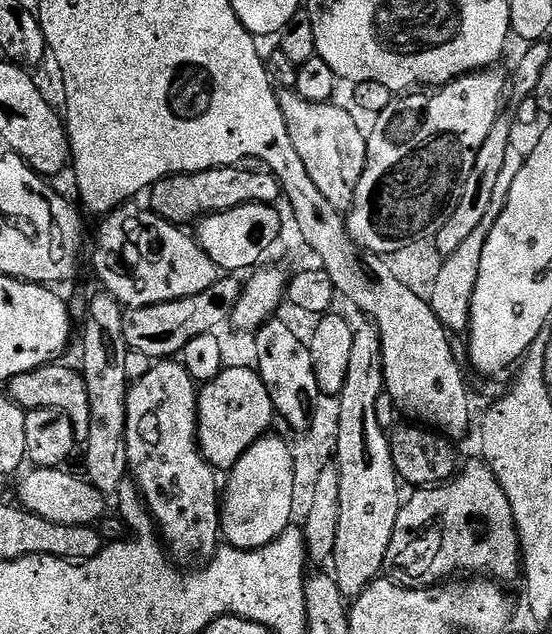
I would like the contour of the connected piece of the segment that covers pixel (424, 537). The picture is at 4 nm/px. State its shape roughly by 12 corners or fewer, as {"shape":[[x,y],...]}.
{"shape":[[482,459],[401,504],[383,566],[404,588],[521,576]]}

